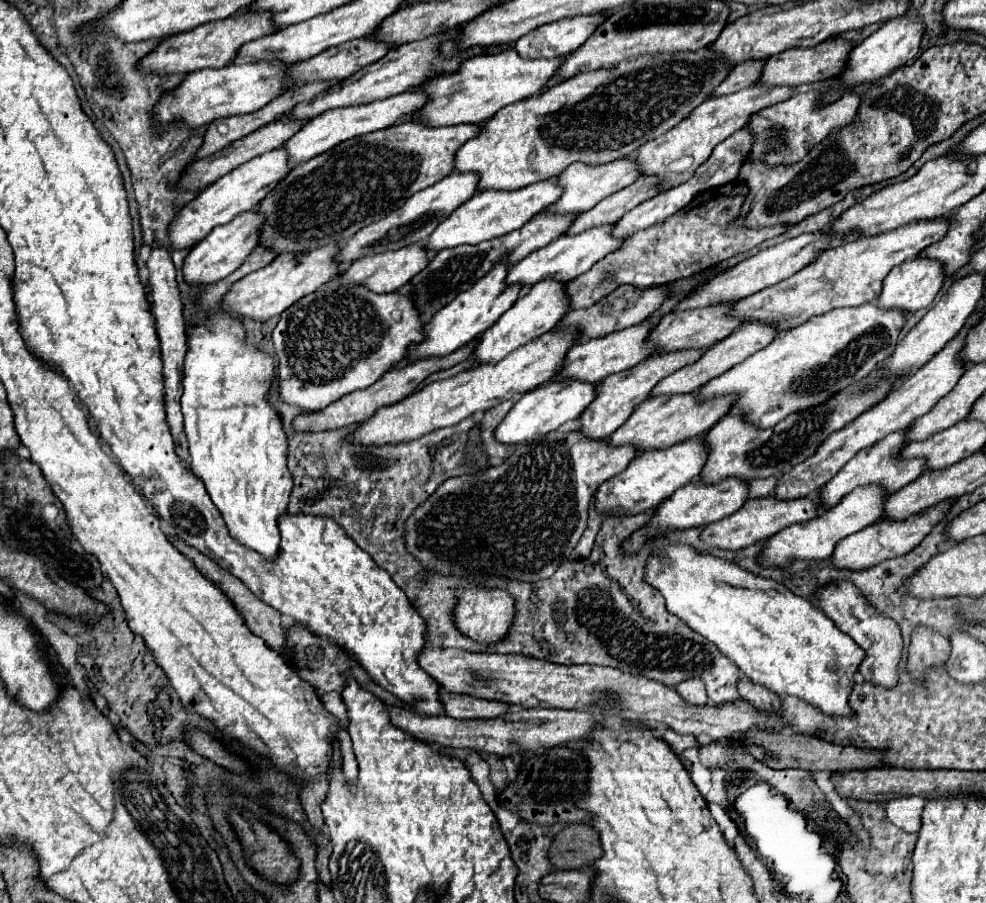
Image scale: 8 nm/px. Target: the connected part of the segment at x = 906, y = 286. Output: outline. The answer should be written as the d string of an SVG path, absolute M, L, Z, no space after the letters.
M912 259L912 261L904 261L902 265L896 265L884 279L882 283L882 293L876 301L878 307L882 309L902 309L902 311L908 311L908 313L914 313L918 309L924 309L924 307L930 307L936 293L940 291L944 283L944 271L942 267L932 261L932 259Z

